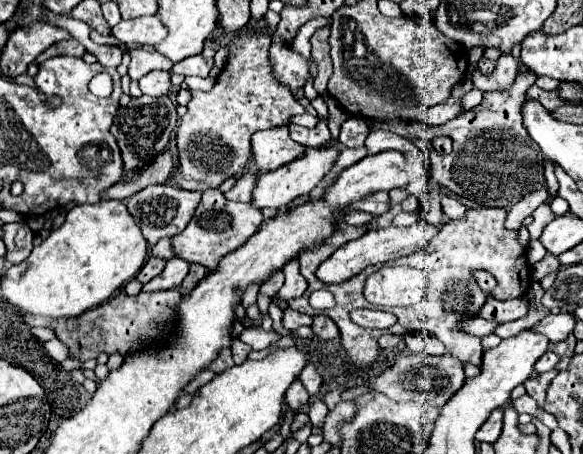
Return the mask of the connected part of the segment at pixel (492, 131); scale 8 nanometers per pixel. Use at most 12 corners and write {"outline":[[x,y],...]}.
{"outline":[[537,73],[441,127],[371,123],[453,141],[429,177],[483,207],[543,187],[543,155],[521,123]]}

